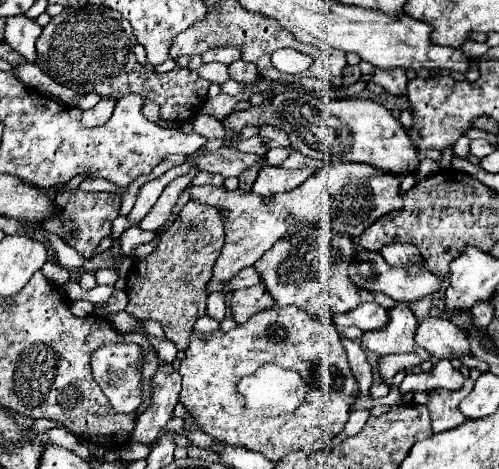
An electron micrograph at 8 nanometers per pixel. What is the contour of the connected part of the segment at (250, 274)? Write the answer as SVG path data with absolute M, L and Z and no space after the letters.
M249 266L249 268L245 268L245 270L241 270L233 280L231 280L231 292L233 290L239 290L239 288L247 288L247 286L253 286L253 284L257 284L259 282L259 274L257 274L257 270L253 268L253 266Z

